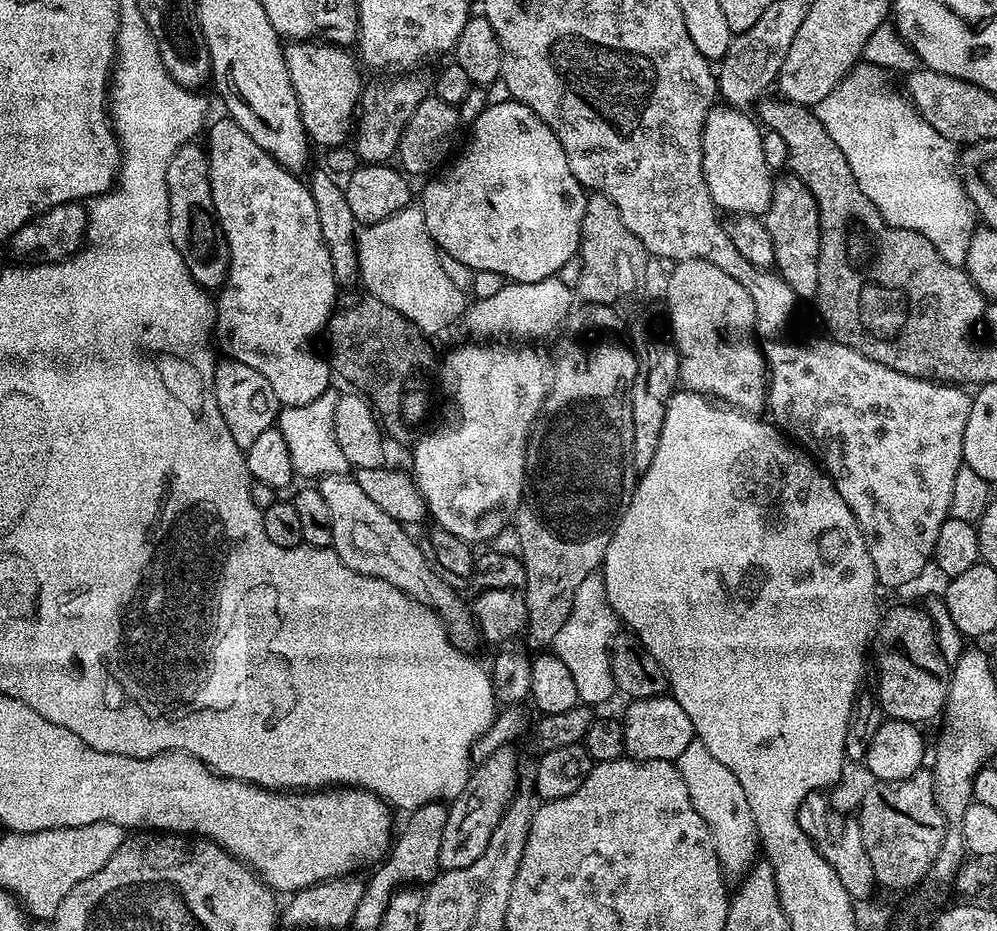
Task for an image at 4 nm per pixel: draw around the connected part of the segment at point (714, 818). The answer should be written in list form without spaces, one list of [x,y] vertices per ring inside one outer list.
[[[695,738],[690,746],[686,746],[683,756],[675,760],[675,764],[682,768],[680,777],[682,782],[686,782],[686,790],[690,790],[690,802],[694,802],[694,810],[702,814],[712,832],[721,868],[725,873],[732,875],[733,872],[736,878],[743,877],[757,859],[758,841],[750,806],[746,802],[746,794],[742,794],[742,786],[738,786],[738,778],[734,778],[730,770],[726,770],[722,762],[710,754],[710,750],[706,750],[704,743]]]

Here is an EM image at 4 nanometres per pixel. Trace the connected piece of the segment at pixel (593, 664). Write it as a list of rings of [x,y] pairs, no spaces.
[[[585,586],[580,589],[578,596],[579,598],[572,604],[572,617],[556,635],[554,655],[563,662],[566,670],[570,670],[570,678],[574,678],[574,686],[578,690],[580,700],[585,705],[596,706],[599,700],[608,700],[616,692],[610,651],[614,632],[611,632],[604,624],[596,624],[592,628],[592,616],[600,616],[606,612],[603,599],[592,600],[598,596],[597,589],[595,592],[592,586]]]

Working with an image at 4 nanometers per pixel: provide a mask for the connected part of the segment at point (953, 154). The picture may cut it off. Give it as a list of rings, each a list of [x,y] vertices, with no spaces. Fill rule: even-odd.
[[[867,62],[861,63],[829,96],[815,105],[816,117],[826,126],[826,134],[838,142],[838,150],[846,154],[846,162],[850,162],[850,170],[854,170],[862,194],[874,202],[888,226],[922,234],[922,238],[929,240],[946,262],[963,265],[968,258],[968,243],[978,227],[978,217],[958,175],[957,145],[942,138],[942,134],[938,134],[938,130],[934,130],[934,126],[917,112],[911,100],[884,88],[884,79],[886,76],[881,69]]]

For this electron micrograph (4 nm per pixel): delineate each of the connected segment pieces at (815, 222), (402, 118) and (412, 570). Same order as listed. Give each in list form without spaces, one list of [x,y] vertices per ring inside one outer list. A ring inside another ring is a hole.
[[[785,175],[785,180],[777,179],[772,190],[772,201],[763,224],[773,243],[775,271],[795,292],[797,299],[815,299],[818,288],[818,254],[820,253],[820,215],[818,206],[806,190],[806,186],[795,176]]]
[[[408,74],[403,78],[392,78],[384,84],[372,83],[361,91],[360,103],[354,122],[352,143],[363,163],[387,163],[397,153],[400,139],[406,130],[406,122],[410,122],[410,114],[429,95],[430,84],[424,80],[415,80],[415,75]]]
[[[351,475],[321,476],[318,480],[318,487],[322,498],[326,498],[326,507],[330,509],[330,522],[334,522],[331,549],[338,554],[342,563],[358,574],[385,580],[387,584],[394,582],[396,586],[402,586],[404,590],[420,596],[420,584],[428,584],[424,576],[431,576],[435,573],[435,569],[429,562],[425,551],[423,554],[419,546],[410,538],[407,533],[409,531],[399,521],[390,518],[390,514],[386,514],[373,499],[366,495],[358,480]]]

